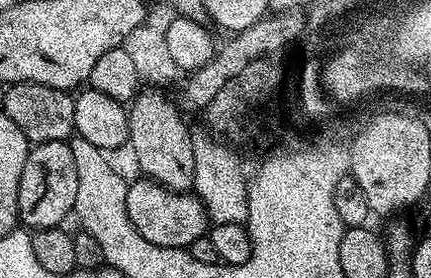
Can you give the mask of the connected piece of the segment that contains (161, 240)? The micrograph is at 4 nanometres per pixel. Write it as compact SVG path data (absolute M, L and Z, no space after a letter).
M137 178L129 183L126 214L130 214L134 230L138 230L138 234L142 234L146 242L154 242L154 246L163 248L187 249L188 245L205 235L210 224L208 213L204 211L204 204L199 196L191 191L171 192L169 188L147 178Z

